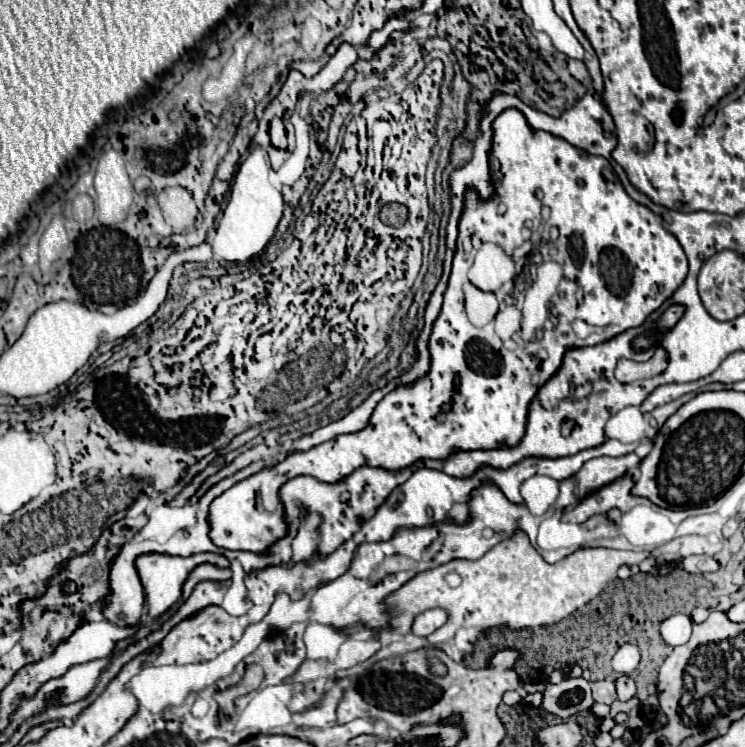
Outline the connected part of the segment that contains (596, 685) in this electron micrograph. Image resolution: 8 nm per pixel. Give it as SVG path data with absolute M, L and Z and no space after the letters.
M594 681L591 682L592 695L594 695L594 701L598 703L606 703L606 705L612 705L614 699L616 699L616 691L614 691L614 683L612 681Z

